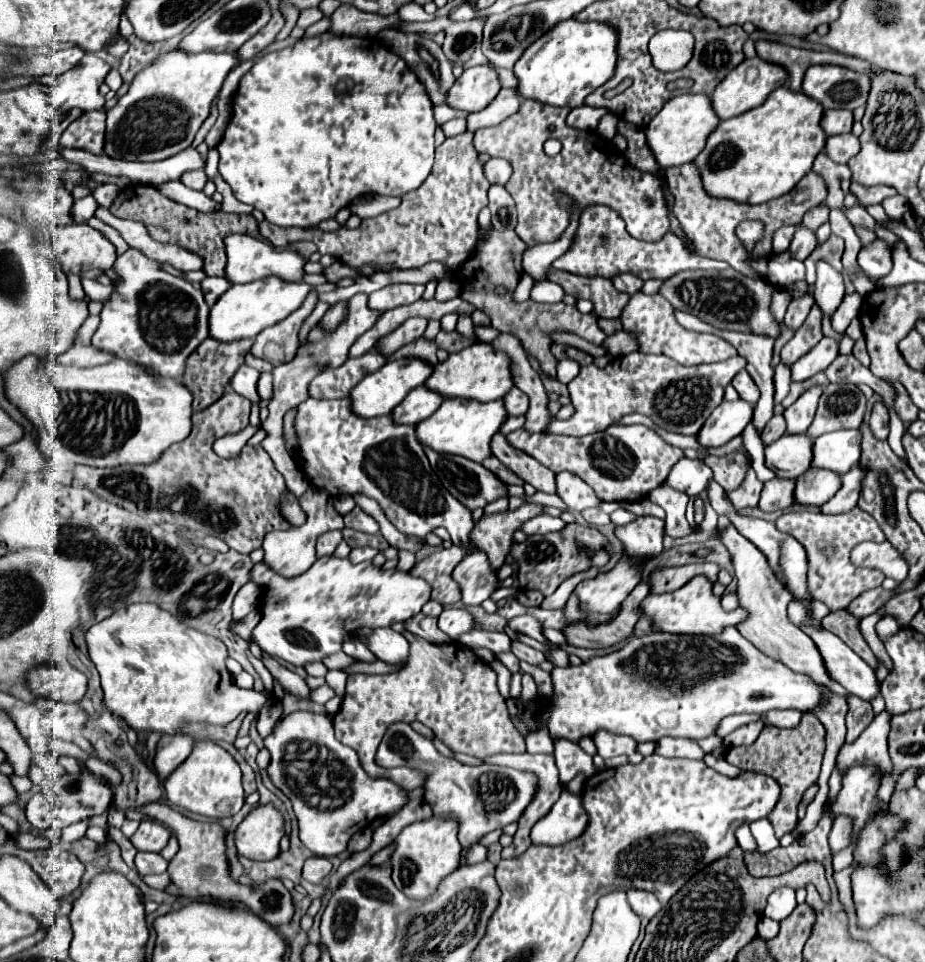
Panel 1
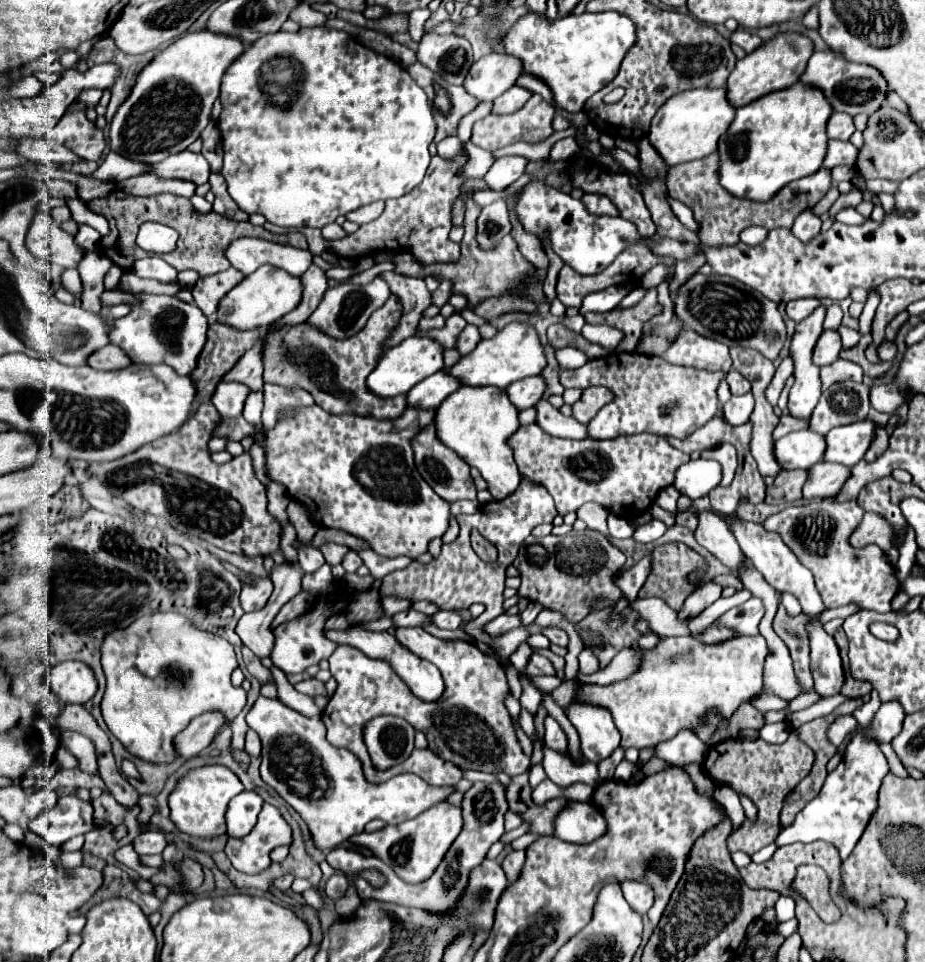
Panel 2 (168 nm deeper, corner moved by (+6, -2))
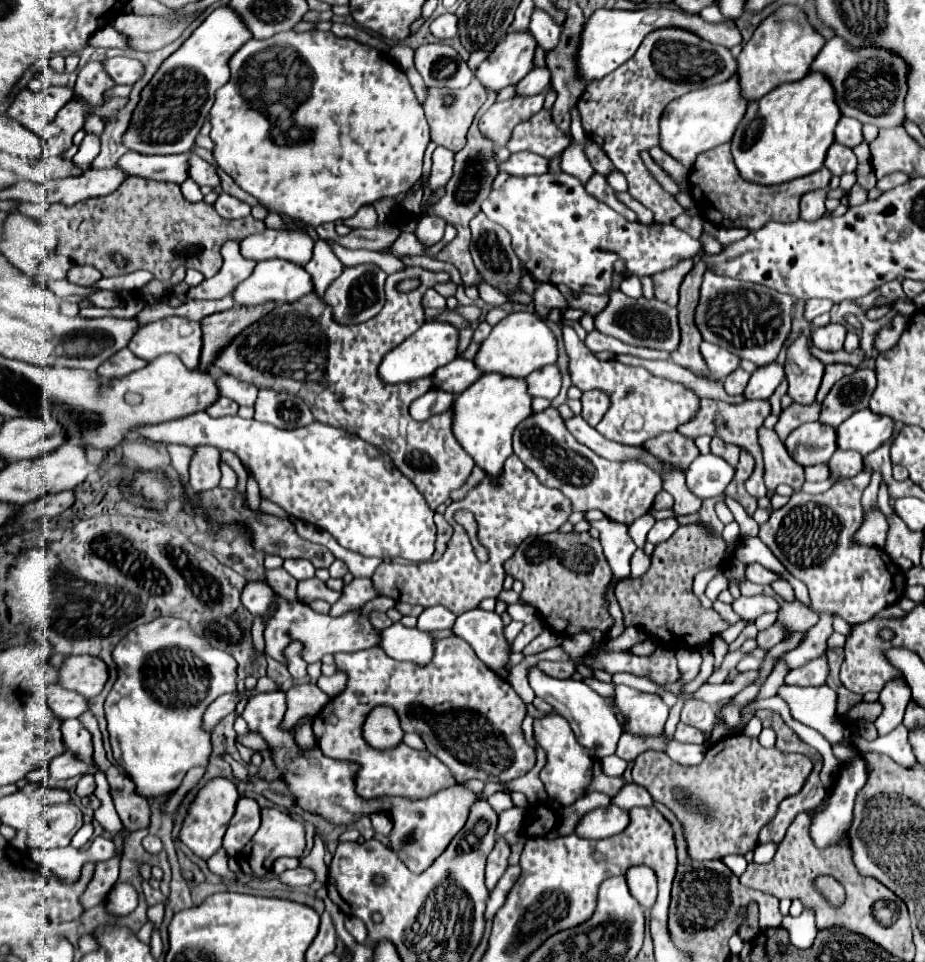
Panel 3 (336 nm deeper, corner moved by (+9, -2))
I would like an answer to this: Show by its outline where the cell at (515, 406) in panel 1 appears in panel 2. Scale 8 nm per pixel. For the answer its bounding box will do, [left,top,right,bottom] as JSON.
[507,376,547,410]

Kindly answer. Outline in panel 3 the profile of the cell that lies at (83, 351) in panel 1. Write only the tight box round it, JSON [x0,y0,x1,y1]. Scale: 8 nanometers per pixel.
[98,348,146,378]

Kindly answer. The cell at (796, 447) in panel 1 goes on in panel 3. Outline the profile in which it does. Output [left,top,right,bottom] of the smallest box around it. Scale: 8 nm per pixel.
[784,422,836,466]

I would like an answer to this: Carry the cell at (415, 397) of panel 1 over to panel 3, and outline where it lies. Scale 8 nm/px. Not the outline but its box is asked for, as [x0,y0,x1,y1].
[432,358,482,394]

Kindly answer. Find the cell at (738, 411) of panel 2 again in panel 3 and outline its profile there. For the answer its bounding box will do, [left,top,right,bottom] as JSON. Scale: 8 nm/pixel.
[744,364,784,400]

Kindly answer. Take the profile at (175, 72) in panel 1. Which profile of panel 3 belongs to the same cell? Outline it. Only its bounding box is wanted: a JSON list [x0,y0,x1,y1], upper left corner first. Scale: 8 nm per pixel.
[122,6,252,154]

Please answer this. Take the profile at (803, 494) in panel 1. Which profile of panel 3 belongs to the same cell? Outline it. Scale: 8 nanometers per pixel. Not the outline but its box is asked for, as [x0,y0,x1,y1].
[828,450,864,480]

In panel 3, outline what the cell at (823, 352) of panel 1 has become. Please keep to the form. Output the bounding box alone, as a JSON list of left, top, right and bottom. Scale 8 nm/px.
[812,324,846,352]

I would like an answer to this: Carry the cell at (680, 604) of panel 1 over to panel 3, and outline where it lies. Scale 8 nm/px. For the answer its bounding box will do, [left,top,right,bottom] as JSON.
[734,594,780,620]

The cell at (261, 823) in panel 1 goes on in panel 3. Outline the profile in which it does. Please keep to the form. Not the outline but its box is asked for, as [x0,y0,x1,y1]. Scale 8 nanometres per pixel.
[242,808,306,876]

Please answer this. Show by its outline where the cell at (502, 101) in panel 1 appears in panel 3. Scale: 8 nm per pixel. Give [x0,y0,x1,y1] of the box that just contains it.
[514,68,550,96]

